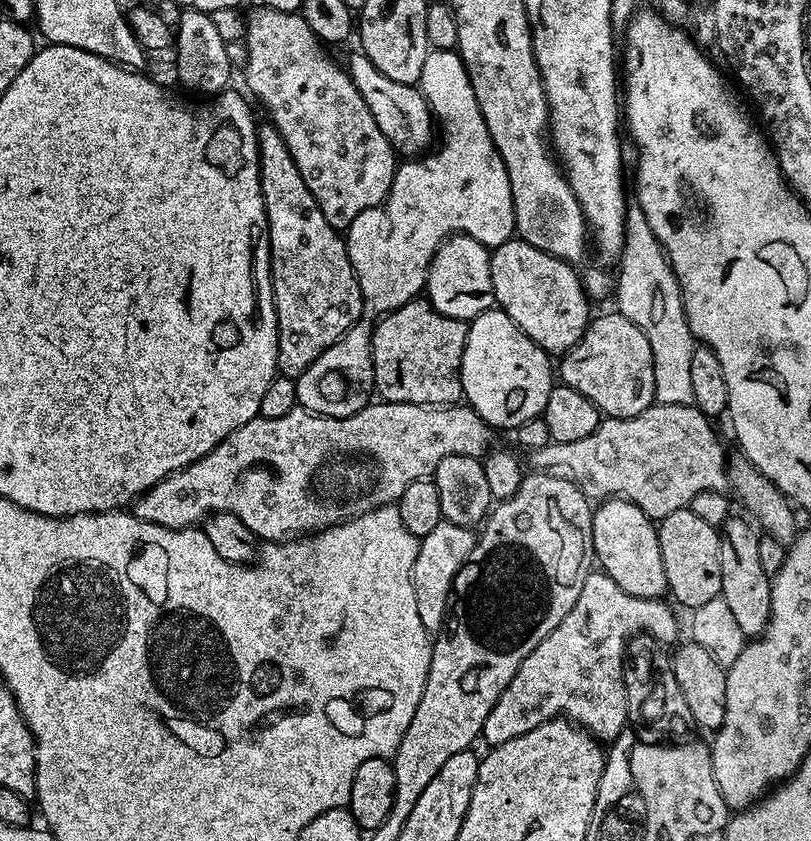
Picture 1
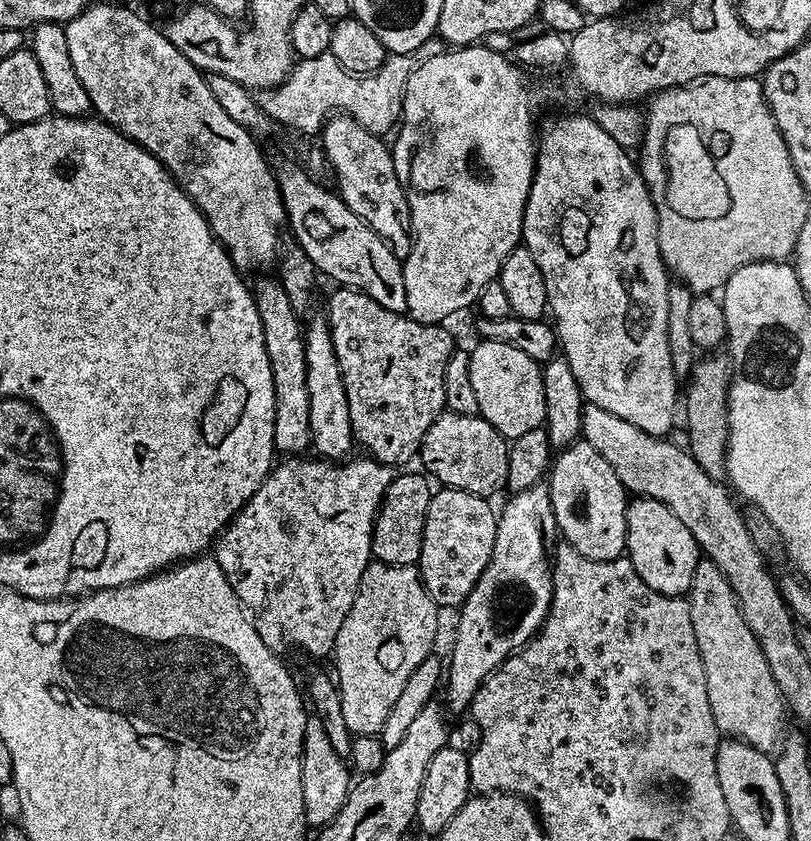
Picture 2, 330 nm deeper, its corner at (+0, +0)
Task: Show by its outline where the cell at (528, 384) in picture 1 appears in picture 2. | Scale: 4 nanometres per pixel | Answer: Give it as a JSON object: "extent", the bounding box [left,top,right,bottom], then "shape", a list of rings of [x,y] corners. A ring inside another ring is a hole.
{"extent":[470,339,548,441],"shape":[[[481,339],[478,344],[480,345],[470,352],[470,383],[474,386],[474,395],[478,397],[480,415],[509,441],[518,438],[518,434],[526,434],[526,430],[541,427],[545,423],[548,410],[542,390],[541,365],[522,350],[518,350],[517,346],[508,345],[504,341]]]}

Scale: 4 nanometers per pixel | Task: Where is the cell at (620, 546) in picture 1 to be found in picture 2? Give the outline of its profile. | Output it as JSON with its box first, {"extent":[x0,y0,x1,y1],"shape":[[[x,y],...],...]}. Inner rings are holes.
{"extent":[547,438,629,560],"shape":[[[582,438],[569,444],[553,459],[547,477],[548,493],[554,506],[554,518],[559,535],[578,554],[595,560],[618,560],[628,546],[626,510],[629,493],[614,474],[610,462]]]}

